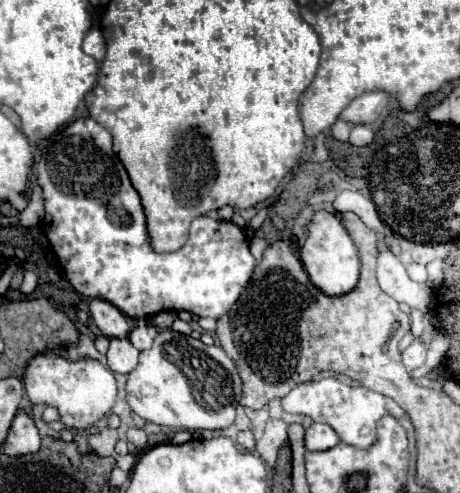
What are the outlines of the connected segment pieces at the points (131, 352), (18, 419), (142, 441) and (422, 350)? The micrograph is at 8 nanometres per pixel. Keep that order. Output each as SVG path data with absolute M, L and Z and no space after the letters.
M110 338L108 348L108 368L112 372L130 374L138 366L138 350L128 338Z
M18 410L18 414L12 420L10 432L4 440L4 454L22 456L38 452L38 448L40 448L40 434L32 416L26 410Z
M130 428L126 436L128 436L128 440L130 440L136 448L140 448L140 450L146 448L146 440L148 440L148 438L146 438L146 432L144 432L142 428Z
M414 340L404 352L402 352L402 362L408 368L408 372L412 372L414 368L422 366L426 362L426 346L420 340Z

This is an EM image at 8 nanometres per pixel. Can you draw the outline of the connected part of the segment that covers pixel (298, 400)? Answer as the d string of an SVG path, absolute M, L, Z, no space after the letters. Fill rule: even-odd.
M320 378L298 384L280 400L280 404L286 412L304 414L310 416L314 422L324 422L332 426L342 442L356 448L368 448L376 440L376 422L386 414L382 394L364 386L344 384L338 378Z

